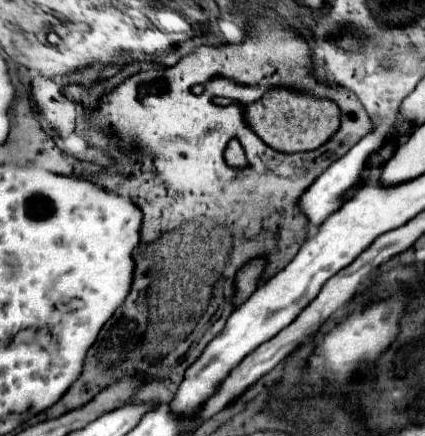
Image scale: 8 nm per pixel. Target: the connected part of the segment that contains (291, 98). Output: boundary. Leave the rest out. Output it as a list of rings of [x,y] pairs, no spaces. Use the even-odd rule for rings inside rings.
[[[270,89],[258,103],[246,107],[244,115],[256,135],[260,135],[272,149],[282,153],[312,151],[328,141],[328,137],[336,133],[336,127],[340,127],[340,109],[336,109],[336,103],[302,95],[292,89]]]

